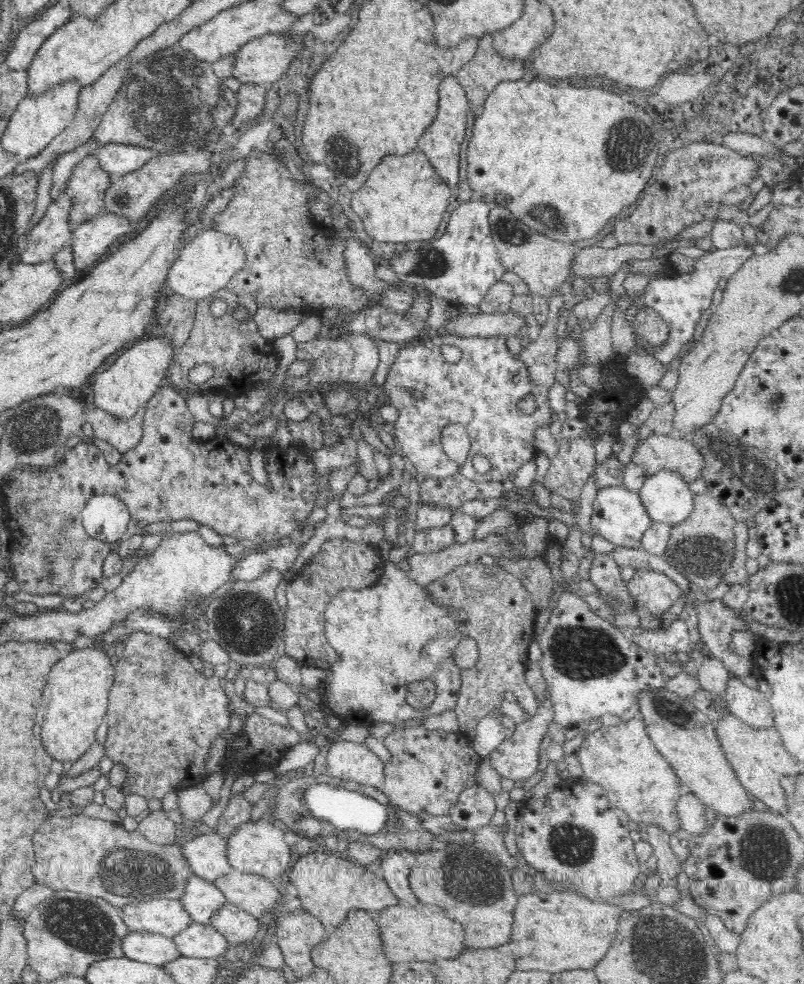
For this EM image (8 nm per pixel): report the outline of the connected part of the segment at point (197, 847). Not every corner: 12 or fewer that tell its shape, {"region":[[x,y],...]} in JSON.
{"region":[[215,831],[178,846],[194,875],[214,883],[233,870]]}

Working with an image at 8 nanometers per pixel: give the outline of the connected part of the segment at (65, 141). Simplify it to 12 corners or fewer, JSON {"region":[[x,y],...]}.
{"region":[[113,65],[83,87],[77,111],[38,156],[12,174],[41,175],[65,152],[92,139],[126,68]]}

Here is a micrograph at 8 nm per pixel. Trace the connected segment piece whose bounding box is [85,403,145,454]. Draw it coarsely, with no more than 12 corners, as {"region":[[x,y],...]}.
{"region":[[94,403],[85,415],[103,446],[124,454],[141,442],[144,407],[116,419]]}

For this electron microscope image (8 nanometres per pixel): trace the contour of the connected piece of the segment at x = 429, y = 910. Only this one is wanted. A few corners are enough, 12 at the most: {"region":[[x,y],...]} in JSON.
{"region":[[438,906],[373,915],[392,962],[456,959],[464,930]]}

